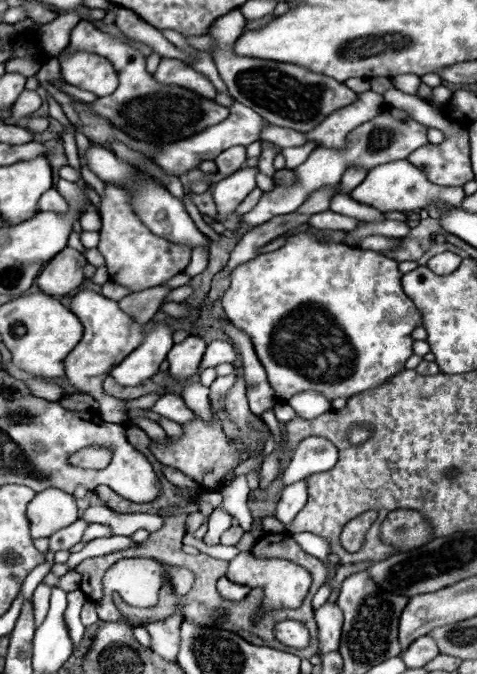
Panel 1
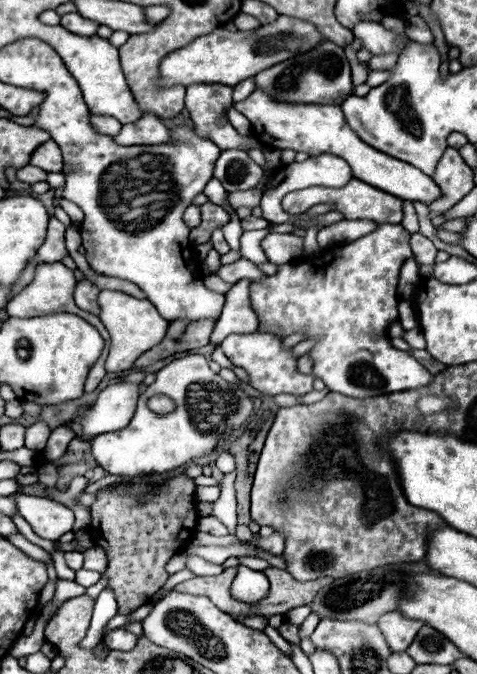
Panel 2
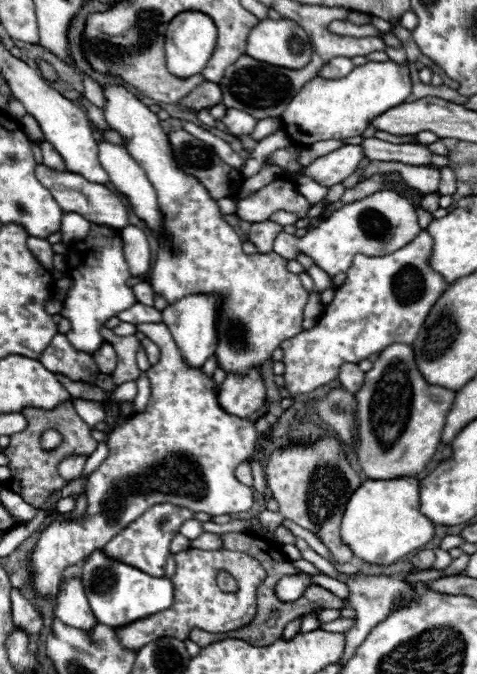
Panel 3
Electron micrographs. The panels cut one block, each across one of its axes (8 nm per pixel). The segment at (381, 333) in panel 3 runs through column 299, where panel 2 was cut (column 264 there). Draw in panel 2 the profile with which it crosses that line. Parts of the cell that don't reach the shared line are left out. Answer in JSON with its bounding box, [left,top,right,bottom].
[220,332,314,396]

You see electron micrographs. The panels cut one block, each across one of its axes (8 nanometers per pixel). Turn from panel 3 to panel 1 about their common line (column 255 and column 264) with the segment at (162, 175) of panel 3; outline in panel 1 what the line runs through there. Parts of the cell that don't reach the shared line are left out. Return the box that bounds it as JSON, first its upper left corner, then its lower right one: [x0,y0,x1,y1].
[220,228,422,400]

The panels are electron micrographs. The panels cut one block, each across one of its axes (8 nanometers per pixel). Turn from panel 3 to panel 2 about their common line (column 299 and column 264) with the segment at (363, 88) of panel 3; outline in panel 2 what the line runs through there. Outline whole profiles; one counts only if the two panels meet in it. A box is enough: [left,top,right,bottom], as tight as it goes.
[234,90,442,204]

